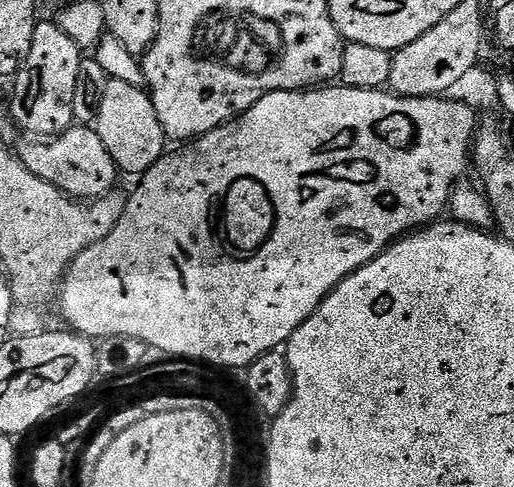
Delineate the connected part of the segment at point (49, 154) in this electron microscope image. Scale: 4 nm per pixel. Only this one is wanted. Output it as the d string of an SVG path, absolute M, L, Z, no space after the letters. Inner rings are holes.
M73 126L56 136L36 138L28 143L32 144L24 144L18 151L18 158L26 170L50 182L50 186L62 190L74 200L91 202L117 187L116 163L114 158L110 158L110 150L102 146L102 138L98 138L95 127Z

